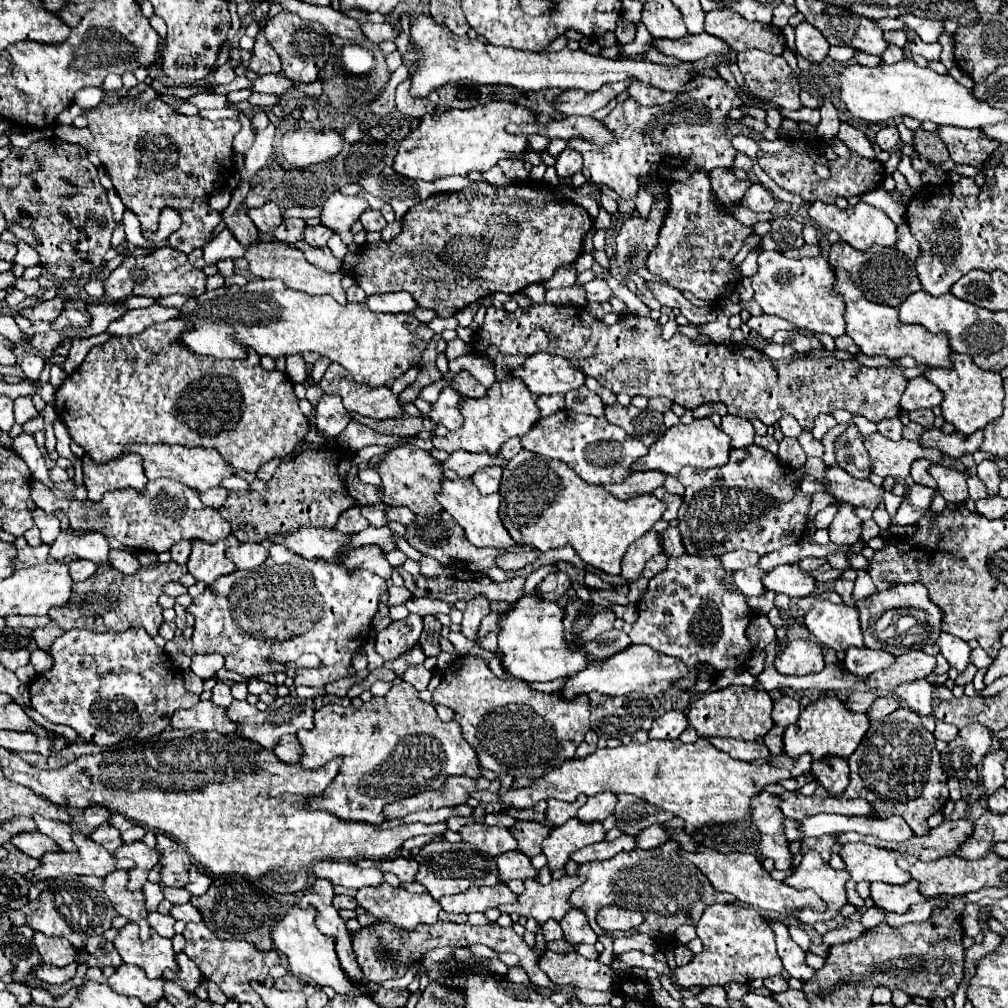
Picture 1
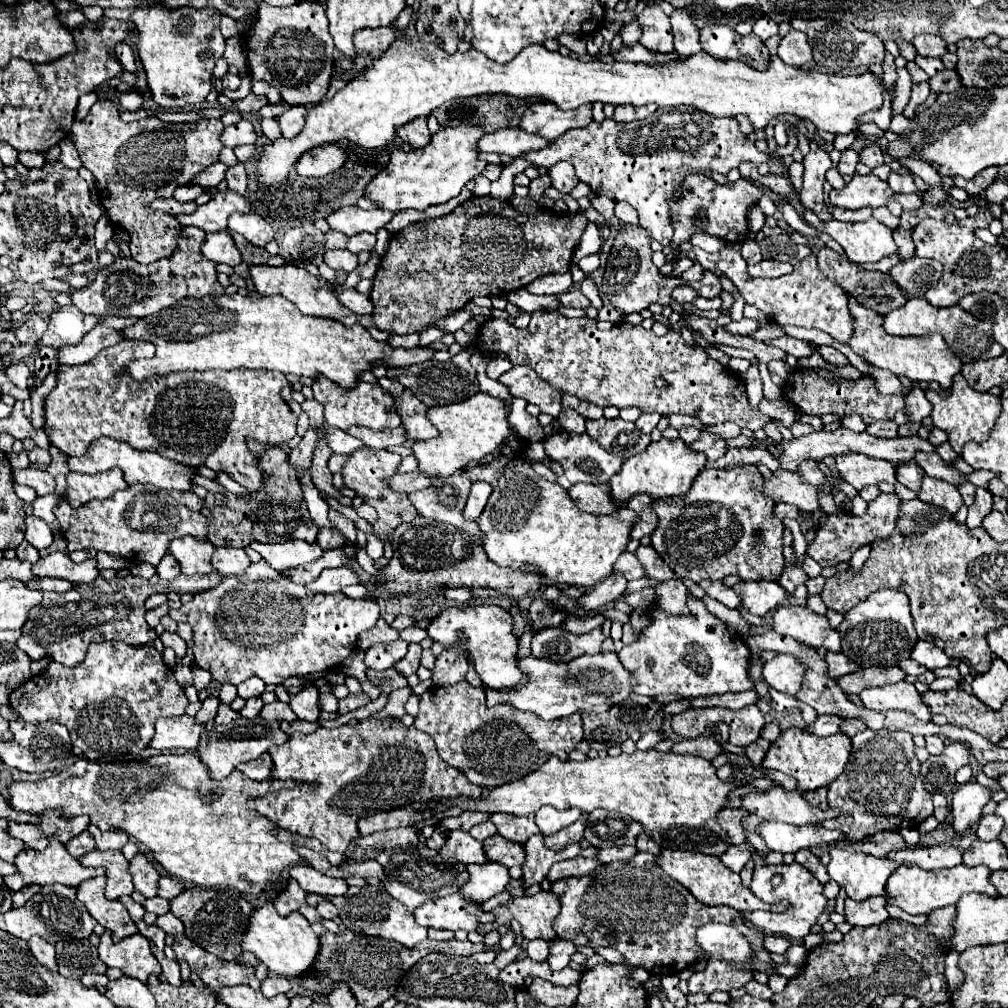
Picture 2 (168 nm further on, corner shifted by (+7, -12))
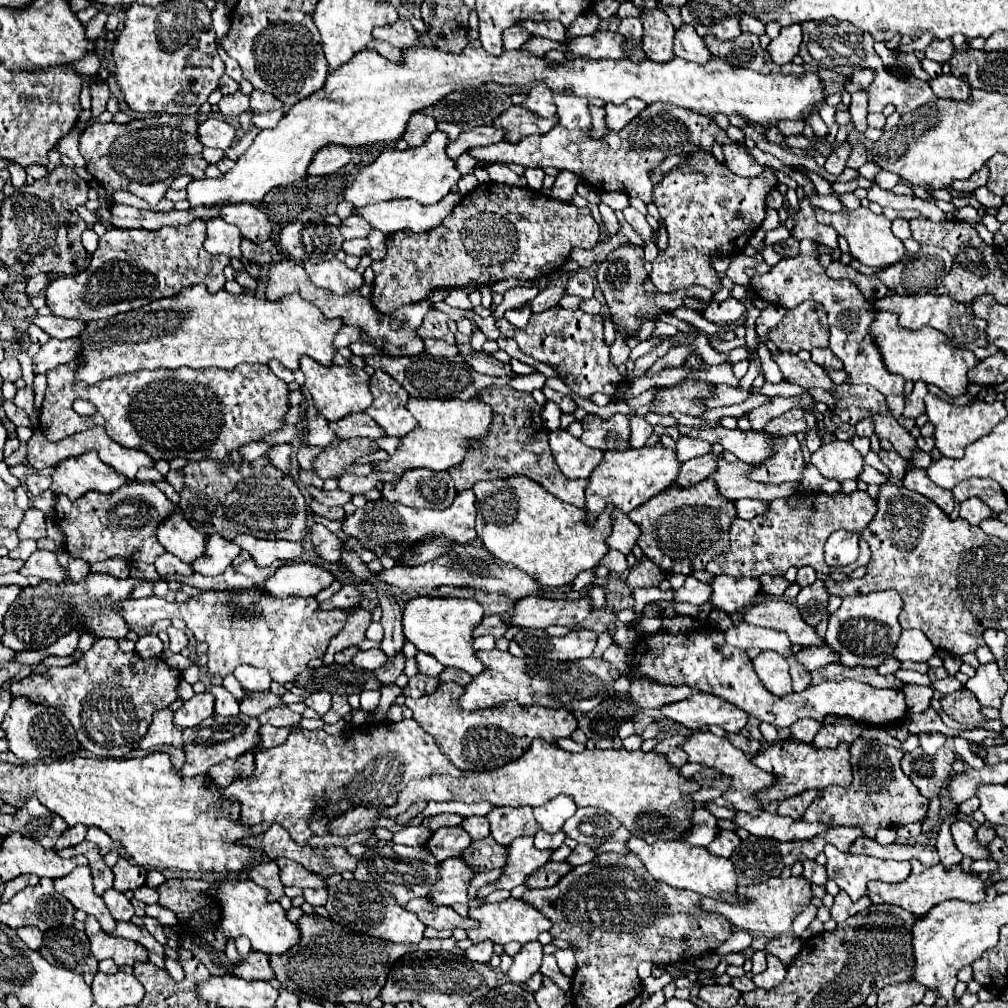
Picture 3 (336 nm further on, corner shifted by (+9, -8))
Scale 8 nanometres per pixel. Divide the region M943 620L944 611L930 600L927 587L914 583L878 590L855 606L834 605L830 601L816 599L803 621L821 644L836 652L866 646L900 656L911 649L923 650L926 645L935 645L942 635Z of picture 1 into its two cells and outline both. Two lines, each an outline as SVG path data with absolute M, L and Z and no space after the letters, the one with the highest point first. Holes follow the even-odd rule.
M921 583L898 584L878 590L874 595L858 601L855 607L859 611L864 644L870 649L900 656L911 649L923 650L926 645L935 645L942 635L944 611L930 600L927 587Z
M817 600L804 616L804 625L817 640L834 651L864 647L857 607Z

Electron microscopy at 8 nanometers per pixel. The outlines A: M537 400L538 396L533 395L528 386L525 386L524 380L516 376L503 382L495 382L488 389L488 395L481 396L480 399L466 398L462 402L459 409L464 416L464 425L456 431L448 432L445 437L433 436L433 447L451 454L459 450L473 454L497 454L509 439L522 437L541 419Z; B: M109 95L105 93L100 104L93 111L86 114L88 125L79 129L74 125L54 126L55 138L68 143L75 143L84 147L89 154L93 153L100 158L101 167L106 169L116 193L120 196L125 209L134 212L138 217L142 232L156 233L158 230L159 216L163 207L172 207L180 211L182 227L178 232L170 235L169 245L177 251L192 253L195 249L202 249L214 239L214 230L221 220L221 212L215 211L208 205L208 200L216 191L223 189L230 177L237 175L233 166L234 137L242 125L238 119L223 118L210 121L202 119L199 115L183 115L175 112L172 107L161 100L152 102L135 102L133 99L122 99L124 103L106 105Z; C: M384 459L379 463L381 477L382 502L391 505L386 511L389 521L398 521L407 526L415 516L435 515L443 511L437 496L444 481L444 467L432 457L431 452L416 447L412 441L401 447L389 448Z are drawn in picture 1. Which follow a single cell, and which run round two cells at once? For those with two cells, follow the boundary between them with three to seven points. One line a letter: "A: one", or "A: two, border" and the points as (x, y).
A: one
B: one
C: two, border (391, 506), (403, 505), (415, 515)

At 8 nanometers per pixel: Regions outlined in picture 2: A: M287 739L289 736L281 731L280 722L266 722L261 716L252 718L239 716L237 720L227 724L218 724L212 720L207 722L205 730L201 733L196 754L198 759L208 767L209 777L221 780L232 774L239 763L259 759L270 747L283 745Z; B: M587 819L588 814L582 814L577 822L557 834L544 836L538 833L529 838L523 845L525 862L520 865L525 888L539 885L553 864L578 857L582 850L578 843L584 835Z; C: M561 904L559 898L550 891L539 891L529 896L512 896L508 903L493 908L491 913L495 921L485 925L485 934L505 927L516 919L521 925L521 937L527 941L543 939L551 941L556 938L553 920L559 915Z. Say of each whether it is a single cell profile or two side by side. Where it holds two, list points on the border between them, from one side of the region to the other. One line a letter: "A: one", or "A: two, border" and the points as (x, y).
A: one
B: two, border (544, 836), (543, 843), (553, 850), (558, 850), (571, 843), (577, 844)
C: one

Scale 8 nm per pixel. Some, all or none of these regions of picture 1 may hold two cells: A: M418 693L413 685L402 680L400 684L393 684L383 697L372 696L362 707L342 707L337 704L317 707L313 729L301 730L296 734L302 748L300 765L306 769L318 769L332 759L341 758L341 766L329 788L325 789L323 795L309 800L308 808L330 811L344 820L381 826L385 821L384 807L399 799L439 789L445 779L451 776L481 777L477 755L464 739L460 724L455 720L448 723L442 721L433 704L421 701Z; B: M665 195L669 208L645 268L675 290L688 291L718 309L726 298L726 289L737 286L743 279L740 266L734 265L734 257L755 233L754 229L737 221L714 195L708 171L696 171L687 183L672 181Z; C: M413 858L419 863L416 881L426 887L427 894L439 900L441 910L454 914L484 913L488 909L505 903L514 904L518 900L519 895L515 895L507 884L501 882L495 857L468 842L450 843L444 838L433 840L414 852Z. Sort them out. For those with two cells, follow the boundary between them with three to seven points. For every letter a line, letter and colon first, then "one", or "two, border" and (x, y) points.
A: one
B: one
C: two, border (501, 882), (491, 886), (471, 886), (459, 893), (447, 894), (438, 899)

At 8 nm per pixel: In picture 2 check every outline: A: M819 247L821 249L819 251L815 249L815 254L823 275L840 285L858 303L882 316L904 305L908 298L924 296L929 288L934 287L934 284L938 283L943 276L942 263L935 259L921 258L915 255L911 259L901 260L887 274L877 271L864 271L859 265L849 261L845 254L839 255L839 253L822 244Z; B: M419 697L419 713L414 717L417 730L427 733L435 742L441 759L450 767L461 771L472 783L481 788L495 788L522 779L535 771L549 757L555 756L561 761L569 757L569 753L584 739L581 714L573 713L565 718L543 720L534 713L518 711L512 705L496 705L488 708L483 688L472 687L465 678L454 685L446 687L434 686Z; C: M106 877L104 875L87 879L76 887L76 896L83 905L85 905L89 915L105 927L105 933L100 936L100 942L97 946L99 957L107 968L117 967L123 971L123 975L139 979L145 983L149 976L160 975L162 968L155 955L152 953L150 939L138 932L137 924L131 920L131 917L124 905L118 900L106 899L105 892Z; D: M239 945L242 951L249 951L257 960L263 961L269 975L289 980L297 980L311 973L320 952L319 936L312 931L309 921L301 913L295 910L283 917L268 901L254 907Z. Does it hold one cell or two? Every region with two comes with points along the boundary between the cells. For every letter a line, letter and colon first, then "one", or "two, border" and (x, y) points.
A: two, border (888, 274), (898, 286), (907, 298)
B: one
C: two, border (105, 930), (109, 931), (110, 937), (114, 941), (121, 940), (138, 932)
D: one

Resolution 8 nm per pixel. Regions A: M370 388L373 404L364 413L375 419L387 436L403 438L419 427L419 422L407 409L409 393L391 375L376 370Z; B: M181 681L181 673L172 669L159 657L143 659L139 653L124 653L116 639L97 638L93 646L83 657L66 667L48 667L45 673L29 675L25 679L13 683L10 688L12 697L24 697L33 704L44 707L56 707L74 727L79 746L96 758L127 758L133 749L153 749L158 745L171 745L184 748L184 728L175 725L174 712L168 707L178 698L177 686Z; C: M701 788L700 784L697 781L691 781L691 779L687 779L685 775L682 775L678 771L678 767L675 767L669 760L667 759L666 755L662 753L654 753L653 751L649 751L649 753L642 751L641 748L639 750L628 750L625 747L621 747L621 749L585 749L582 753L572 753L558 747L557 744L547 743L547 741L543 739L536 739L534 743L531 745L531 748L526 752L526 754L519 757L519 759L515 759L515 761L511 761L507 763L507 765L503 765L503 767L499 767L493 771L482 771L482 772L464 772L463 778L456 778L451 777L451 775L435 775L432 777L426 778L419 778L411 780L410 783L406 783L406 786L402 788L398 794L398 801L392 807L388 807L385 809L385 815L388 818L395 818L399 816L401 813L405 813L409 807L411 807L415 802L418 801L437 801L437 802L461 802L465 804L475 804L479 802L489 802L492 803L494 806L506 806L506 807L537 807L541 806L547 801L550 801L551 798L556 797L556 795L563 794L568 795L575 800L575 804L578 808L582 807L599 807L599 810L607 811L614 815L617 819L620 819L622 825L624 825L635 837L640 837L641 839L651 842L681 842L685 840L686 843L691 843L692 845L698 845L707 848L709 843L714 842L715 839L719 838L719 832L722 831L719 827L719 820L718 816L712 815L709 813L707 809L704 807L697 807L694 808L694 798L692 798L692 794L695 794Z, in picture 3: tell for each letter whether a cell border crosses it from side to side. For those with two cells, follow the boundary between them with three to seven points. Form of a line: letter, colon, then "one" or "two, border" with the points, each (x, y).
A: one
B: two, border (167, 708), (160, 708), (151, 716), (150, 725), (140, 739), (140, 747)
C: two, border (694, 808), (693, 828), (683, 839)

